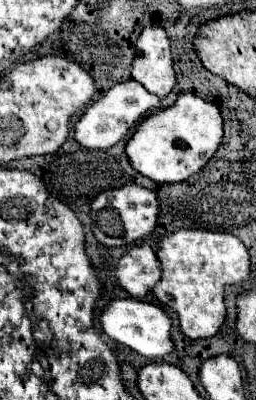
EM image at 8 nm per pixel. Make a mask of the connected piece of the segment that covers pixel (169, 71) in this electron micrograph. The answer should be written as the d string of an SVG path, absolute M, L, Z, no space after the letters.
M161 26L143 28L135 42L135 52L137 56L131 66L131 78L155 96L167 96L175 86L175 72L165 30Z

